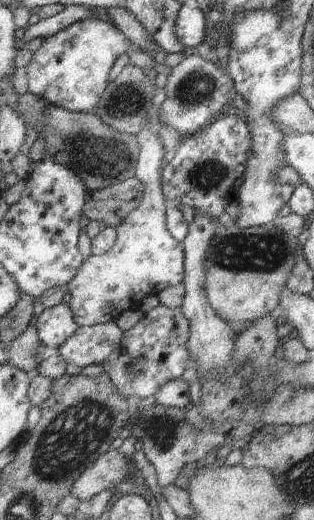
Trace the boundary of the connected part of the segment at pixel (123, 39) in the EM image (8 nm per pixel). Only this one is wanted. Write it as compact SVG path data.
M84 19L43 41L27 64L27 91L43 97L52 105L72 112L91 113L108 89L114 61L128 51L131 38L115 23L102 19Z

